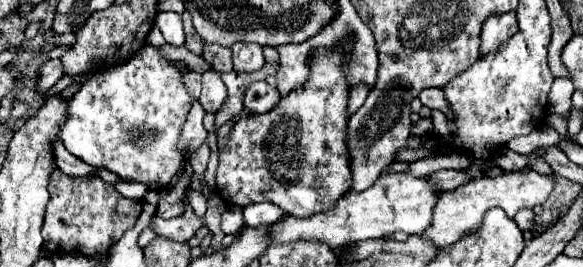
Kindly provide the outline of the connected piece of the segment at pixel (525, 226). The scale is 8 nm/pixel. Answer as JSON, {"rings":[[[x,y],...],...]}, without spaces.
{"rings":[[[527,208],[519,210],[513,220],[517,222],[517,226],[519,226],[523,232],[525,232],[525,230],[533,230],[533,226],[535,226],[535,214],[533,214],[533,210],[527,210]]]}

